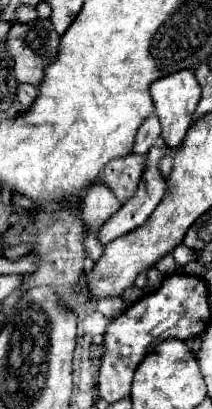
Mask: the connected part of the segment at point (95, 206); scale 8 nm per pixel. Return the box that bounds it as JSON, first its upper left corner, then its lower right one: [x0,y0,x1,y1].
[82,182,120,260]

